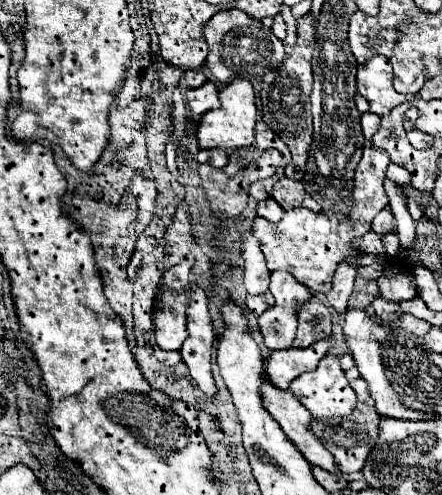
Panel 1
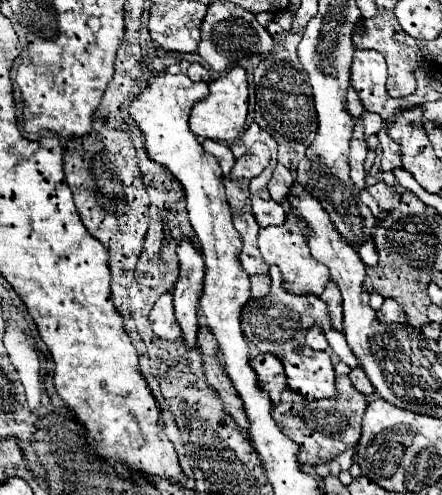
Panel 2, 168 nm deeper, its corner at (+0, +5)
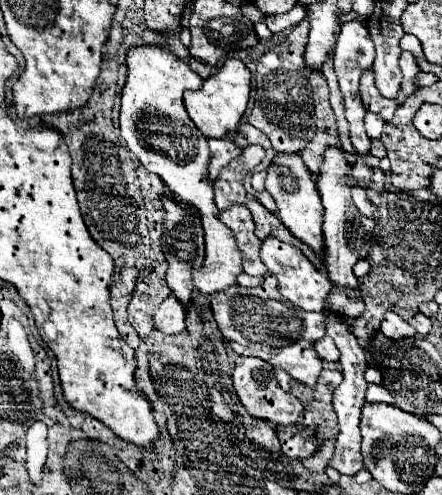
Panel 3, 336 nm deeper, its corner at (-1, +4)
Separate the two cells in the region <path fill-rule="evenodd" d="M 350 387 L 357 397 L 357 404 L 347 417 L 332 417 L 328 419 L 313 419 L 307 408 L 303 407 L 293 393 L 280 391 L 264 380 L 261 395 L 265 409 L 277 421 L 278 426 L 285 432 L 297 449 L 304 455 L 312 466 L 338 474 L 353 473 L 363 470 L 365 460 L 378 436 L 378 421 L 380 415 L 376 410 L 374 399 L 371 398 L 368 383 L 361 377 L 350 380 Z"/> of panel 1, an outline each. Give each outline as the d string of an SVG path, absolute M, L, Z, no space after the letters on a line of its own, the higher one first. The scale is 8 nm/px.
M361 377L350 380L350 387L357 397L357 404L347 417L313 419L310 423L312 434L328 449L334 457L334 465L338 474L353 473L363 470L365 460L378 436L380 415L376 410L374 399L371 398L368 383Z
M265 379L261 386L261 395L267 412L301 451L306 461L325 471L336 472L333 454L310 430L310 423L313 420L311 413L299 403L293 393L289 390L280 391Z

